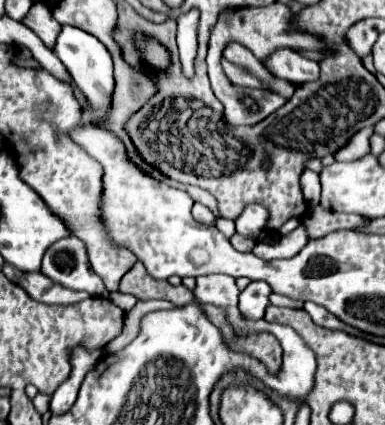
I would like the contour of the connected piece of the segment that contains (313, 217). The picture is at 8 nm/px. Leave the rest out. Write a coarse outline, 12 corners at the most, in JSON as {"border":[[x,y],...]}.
{"border":[[310,207],[302,219],[310,239],[348,225],[368,225],[368,217]]}

